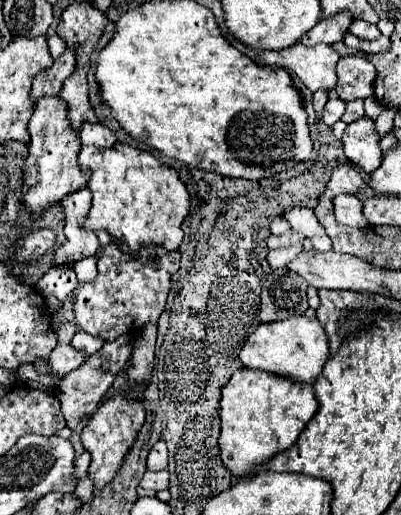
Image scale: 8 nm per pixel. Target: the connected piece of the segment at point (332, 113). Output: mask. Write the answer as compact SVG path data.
M330 97L328 103L326 103L326 107L324 107L322 121L324 121L328 127L332 127L336 121L342 119L344 109L346 109L346 103L344 103L342 99L338 99L338 97Z

